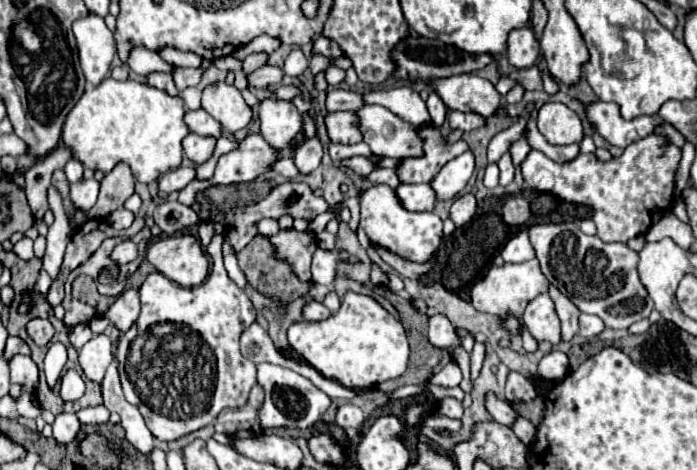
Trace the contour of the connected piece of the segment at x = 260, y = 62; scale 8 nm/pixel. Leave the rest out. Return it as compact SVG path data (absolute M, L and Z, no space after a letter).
M259 53L259 55L249 55L245 61L243 61L243 73L245 77L251 75L255 69L263 67L267 63L267 55L265 53Z

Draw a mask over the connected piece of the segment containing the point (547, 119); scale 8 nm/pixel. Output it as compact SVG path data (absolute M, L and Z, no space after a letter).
M545 103L539 109L537 125L551 145L571 145L583 139L581 119L563 103Z

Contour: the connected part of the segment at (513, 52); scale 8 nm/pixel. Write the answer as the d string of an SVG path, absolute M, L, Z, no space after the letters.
M529 27L513 29L507 39L507 59L517 69L531 67L539 57L539 43Z

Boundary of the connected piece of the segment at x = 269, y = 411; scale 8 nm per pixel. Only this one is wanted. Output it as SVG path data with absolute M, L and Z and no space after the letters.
M259 363L257 365L257 381L265 389L265 405L261 409L261 425L263 427L287 427L287 429L309 429L331 407L333 399L319 391L307 377L279 367L271 363Z

